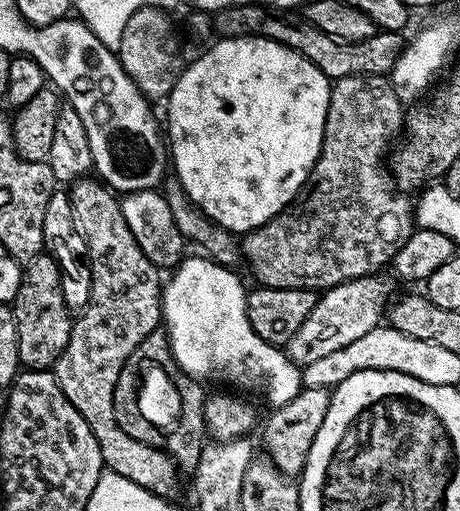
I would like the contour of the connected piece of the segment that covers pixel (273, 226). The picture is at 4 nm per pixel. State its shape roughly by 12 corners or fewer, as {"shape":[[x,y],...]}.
{"shape":[[391,78],[332,83],[303,193],[239,240],[259,286],[379,272],[414,230]]}

